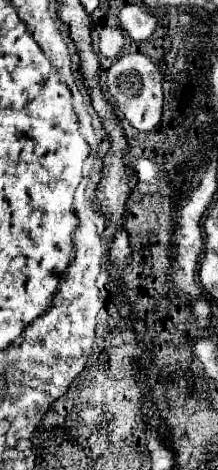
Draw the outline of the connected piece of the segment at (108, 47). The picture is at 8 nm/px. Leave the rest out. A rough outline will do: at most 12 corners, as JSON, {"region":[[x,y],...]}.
{"region":[[104,27],[100,33],[100,53],[118,57],[124,47],[120,27]]}

